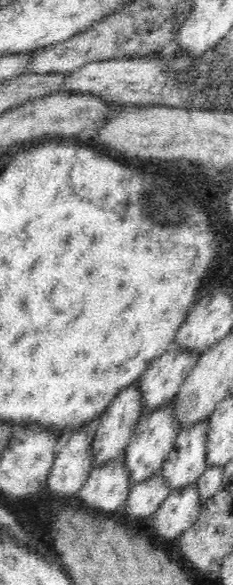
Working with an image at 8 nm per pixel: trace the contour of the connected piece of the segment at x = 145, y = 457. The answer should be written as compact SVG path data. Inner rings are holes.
M166 402L161 408L156 408L145 419L138 419L124 452L125 465L129 471L131 486L150 478L150 476L154 476L155 473L160 471L169 452L173 450L173 444L179 429L180 426L173 417L172 402Z

